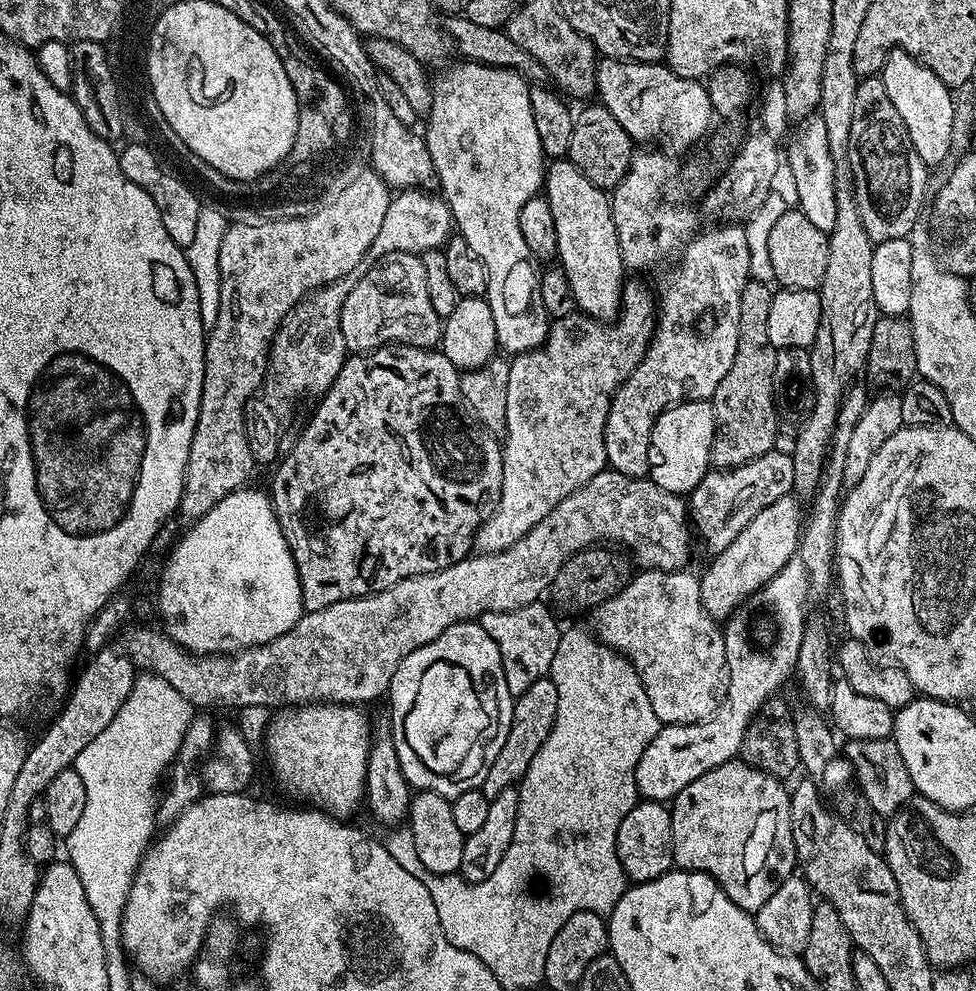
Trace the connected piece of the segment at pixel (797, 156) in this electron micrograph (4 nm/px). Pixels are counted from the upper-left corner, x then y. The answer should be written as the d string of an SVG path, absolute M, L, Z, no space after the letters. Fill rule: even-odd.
M818 114L803 121L800 136L786 144L786 172L792 175L796 187L798 210L818 226L818 230L832 232L838 219L838 205L834 202L834 158L830 158L830 142L826 138L826 122Z

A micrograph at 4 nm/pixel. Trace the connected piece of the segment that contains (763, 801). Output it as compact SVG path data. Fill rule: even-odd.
M740 758L726 762L722 766L714 766L714 770L702 774L702 778L694 778L694 782L686 786L686 790L682 790L670 801L672 841L674 842L673 865L685 872L704 872L707 876L714 877L718 886L722 886L722 890L730 898L730 902L734 902L742 910L754 914L762 906L766 906L766 901L772 897L774 890L778 890L778 886L782 886L782 882L786 882L786 878L793 875L795 868L792 867L797 867L798 864L794 838L790 830L790 792L787 787L784 789L783 786L785 785L779 779L752 765L745 764Z

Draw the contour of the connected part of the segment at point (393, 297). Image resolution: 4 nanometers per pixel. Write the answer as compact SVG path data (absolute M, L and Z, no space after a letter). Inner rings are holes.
M395 252L375 261L358 286L346 294L340 321L342 338L352 354L373 352L385 344L413 344L435 349L440 343L442 317L434 314L429 287L426 286L426 266L422 266L419 255Z

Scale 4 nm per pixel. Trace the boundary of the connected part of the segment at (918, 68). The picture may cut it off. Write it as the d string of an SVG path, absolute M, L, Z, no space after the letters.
M899 50L888 53L882 79L890 102L894 102L894 110L898 110L902 122L906 122L906 134L910 134L910 142L914 142L918 158L929 166L942 163L952 152L954 114L958 111L958 104L952 101L953 89L947 88L934 70L918 62L909 52Z

